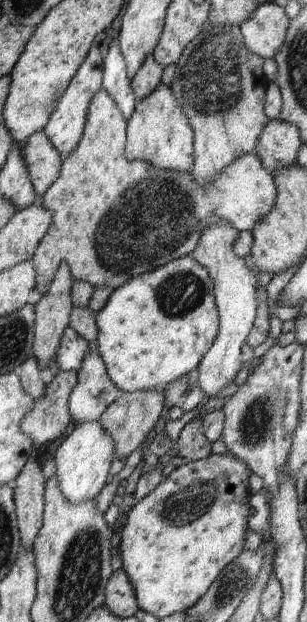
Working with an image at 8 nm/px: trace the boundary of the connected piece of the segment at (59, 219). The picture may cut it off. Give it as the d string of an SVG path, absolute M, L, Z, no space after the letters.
M98 90L98 94L94 94L94 98L90 102L86 123L83 132L82 139L78 142L78 146L70 152L70 155L65 156L62 162L62 168L58 179L50 189L42 195L39 200L40 203L50 210L52 214L52 225L50 226L48 233L45 238L38 244L35 249L35 254L32 259L34 264L34 269L36 272L35 288L44 295L50 289L52 280L55 278L60 264L65 262L69 267L71 276L76 282L88 282L94 288L100 288L100 286L106 286L110 290L116 290L126 284L128 280L132 277L134 272L142 274L142 272L153 272L159 267L172 262L172 260L177 260L182 256L189 256L196 249L198 245L198 240L202 236L202 232L214 224L214 220L218 218L226 218L227 222L230 222L231 226L234 226L239 232L251 231L262 218L266 218L266 214L270 214L274 202L276 202L276 182L272 178L272 174L262 166L262 162L258 159L255 154L244 154L241 159L236 160L234 164L226 167L226 170L222 171L222 174L218 174L218 178L214 178L210 184L198 184L196 180L191 176L191 174L186 174L186 172L174 172L174 170L156 170L154 166L148 166L148 162L140 161L130 161L125 158L125 145L127 142L127 121L124 119L120 112L120 108L114 102L112 96L106 92L106 90Z

